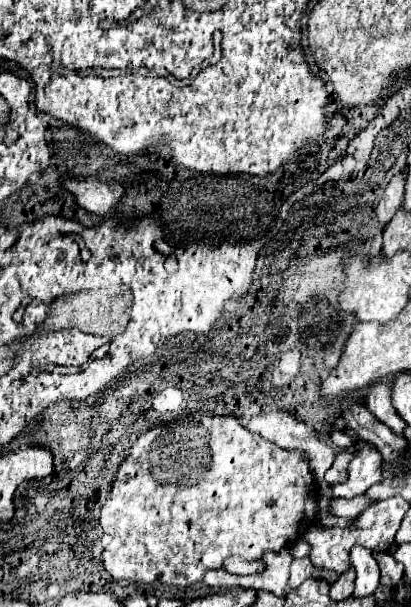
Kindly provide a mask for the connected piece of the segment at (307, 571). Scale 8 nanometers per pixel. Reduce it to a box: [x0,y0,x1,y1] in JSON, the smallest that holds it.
[290,557,316,589]

